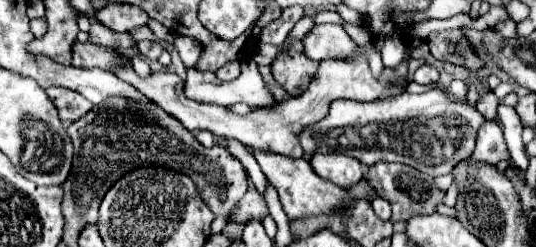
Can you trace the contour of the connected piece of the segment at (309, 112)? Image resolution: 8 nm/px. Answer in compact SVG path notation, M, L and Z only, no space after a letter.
M358 48L358 54L352 60L326 60L326 62L322 62L316 76L312 78L312 82L310 82L310 86L306 88L304 94L300 94L296 98L290 98L286 102L280 102L272 108L252 110L248 116L238 116L238 114L230 112L224 106L218 106L218 104L202 104L202 102L186 98L184 80L178 74L152 72L150 76L140 78L134 72L128 56L122 56L122 60L114 62L112 74L116 74L120 80L132 84L146 98L156 102L162 110L166 110L166 114L170 114L182 126L186 126L188 132L208 130L208 132L212 132L214 136L220 136L220 138L236 138L244 146L252 146L260 152L282 154L282 156L288 156L288 158L302 158L304 150L300 146L298 134L306 126L312 126L314 122L320 122L322 118L326 118L326 114L330 110L330 104L334 100L342 100L342 98L344 100L354 100L354 102L374 102L374 100L378 100L380 92L385 89L389 78L393 75L393 70L384 69L382 80L376 80L370 72L364 50Z

